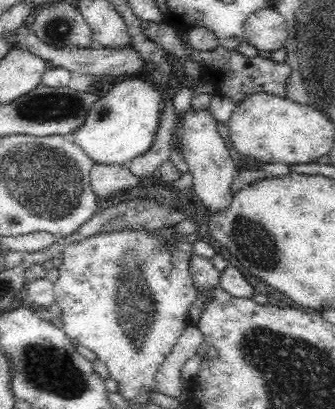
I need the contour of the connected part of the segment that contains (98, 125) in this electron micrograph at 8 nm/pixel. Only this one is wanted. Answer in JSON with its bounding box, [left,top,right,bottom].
[71,79,161,166]

